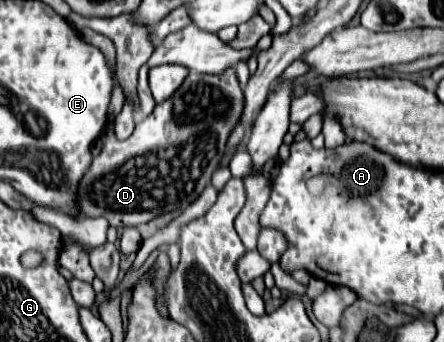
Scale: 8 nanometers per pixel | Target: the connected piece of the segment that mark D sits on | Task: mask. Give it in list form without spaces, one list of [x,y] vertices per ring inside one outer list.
[[[225,69],[219,75],[189,73],[173,97],[139,121],[135,133],[125,141],[115,137],[113,119],[109,119],[101,135],[103,151],[79,181],[79,213],[105,217],[113,227],[131,227],[175,209],[183,211],[209,185],[241,109],[243,91],[235,69]]]

